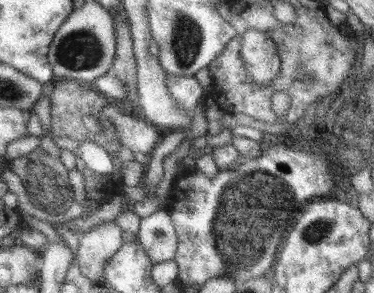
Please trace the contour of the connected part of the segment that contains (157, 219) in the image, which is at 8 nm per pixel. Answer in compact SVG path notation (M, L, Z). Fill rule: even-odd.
M164 208L142 218L138 224L136 240L146 250L152 264L168 261L175 257L177 236L169 214Z

